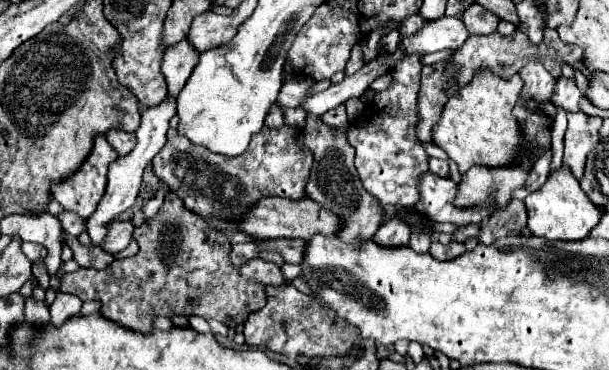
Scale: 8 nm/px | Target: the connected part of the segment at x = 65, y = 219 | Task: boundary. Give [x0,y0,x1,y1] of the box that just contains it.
[57,211,85,237]

